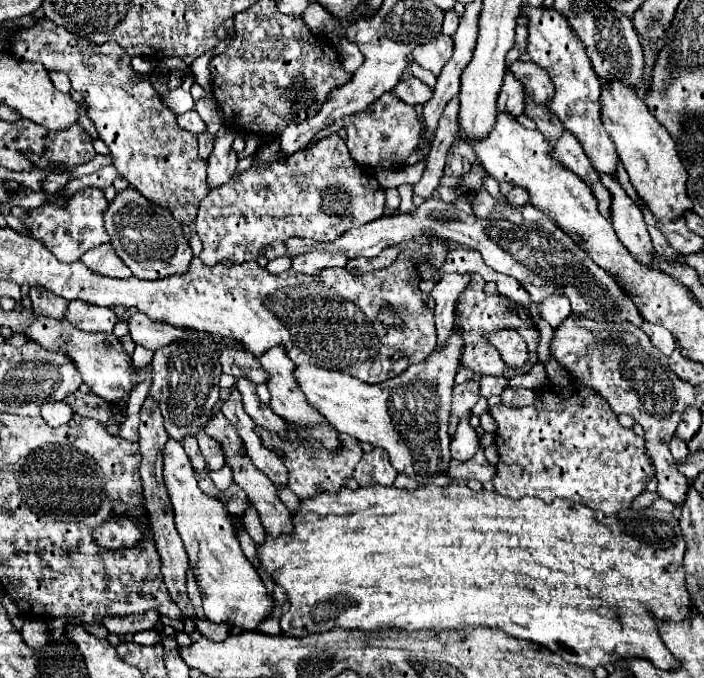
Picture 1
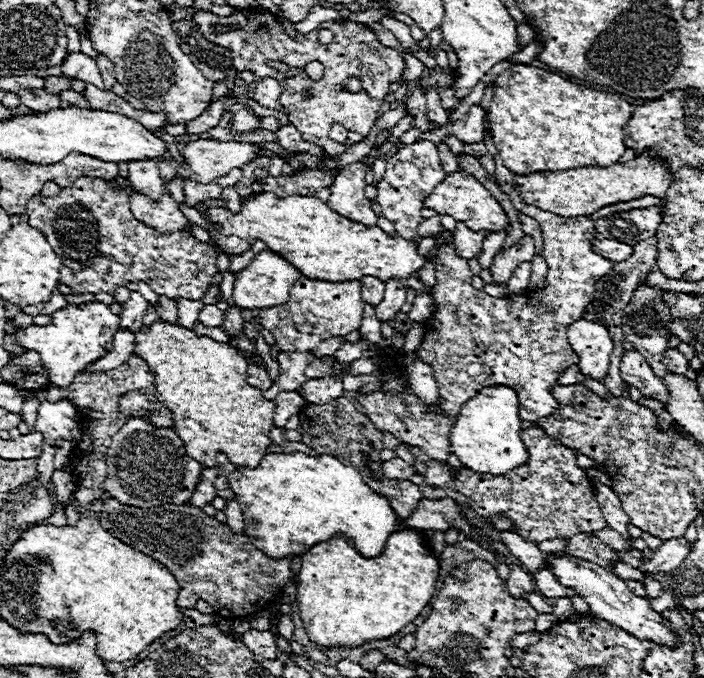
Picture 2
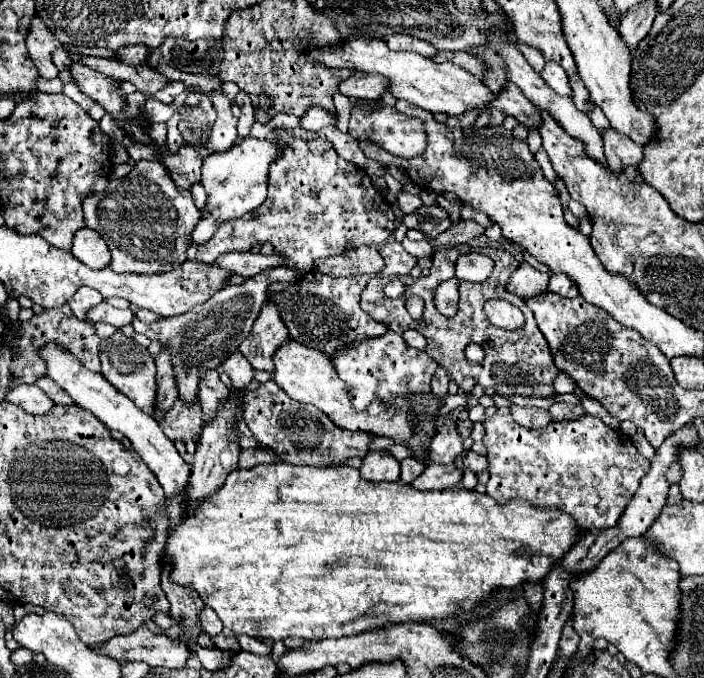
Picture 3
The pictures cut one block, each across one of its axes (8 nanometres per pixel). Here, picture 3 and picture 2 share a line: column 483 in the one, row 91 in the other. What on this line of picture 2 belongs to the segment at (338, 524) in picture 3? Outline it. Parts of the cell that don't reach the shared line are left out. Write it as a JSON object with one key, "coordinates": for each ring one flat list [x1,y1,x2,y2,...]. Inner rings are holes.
{"coordinates":[[518,64,494,82,488,120,504,166,514,174,610,166,624,154,624,124,634,106,616,94,568,82,542,68]]}

